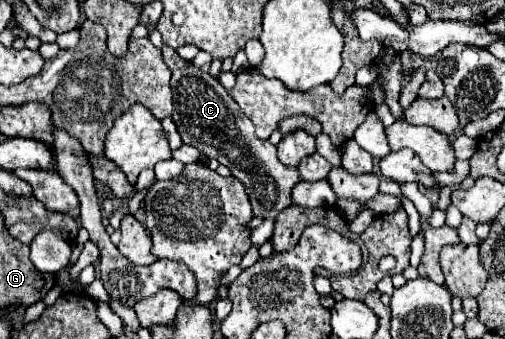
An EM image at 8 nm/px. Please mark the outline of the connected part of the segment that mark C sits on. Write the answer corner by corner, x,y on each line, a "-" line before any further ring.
162,47
164,63
172,71
172,95
174,95
174,113
172,121
178,127
178,133
186,145
196,147
200,153
228,165
232,175
246,185
246,193
252,203
254,217
274,219
282,209
286,209
290,201
292,187
300,181
296,169
286,167
276,157
276,147
270,141
260,141
254,135
254,125
242,109
234,103
222,83
204,73
200,67
182,59
174,49

